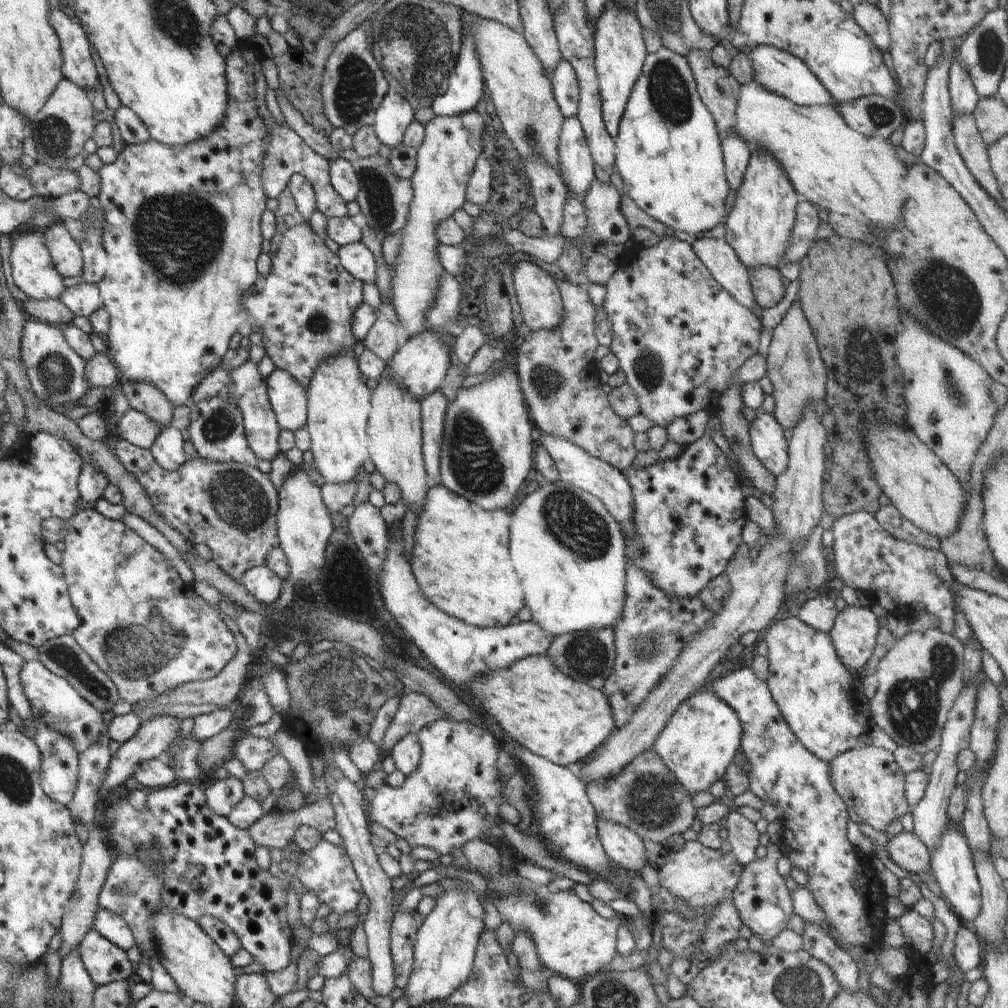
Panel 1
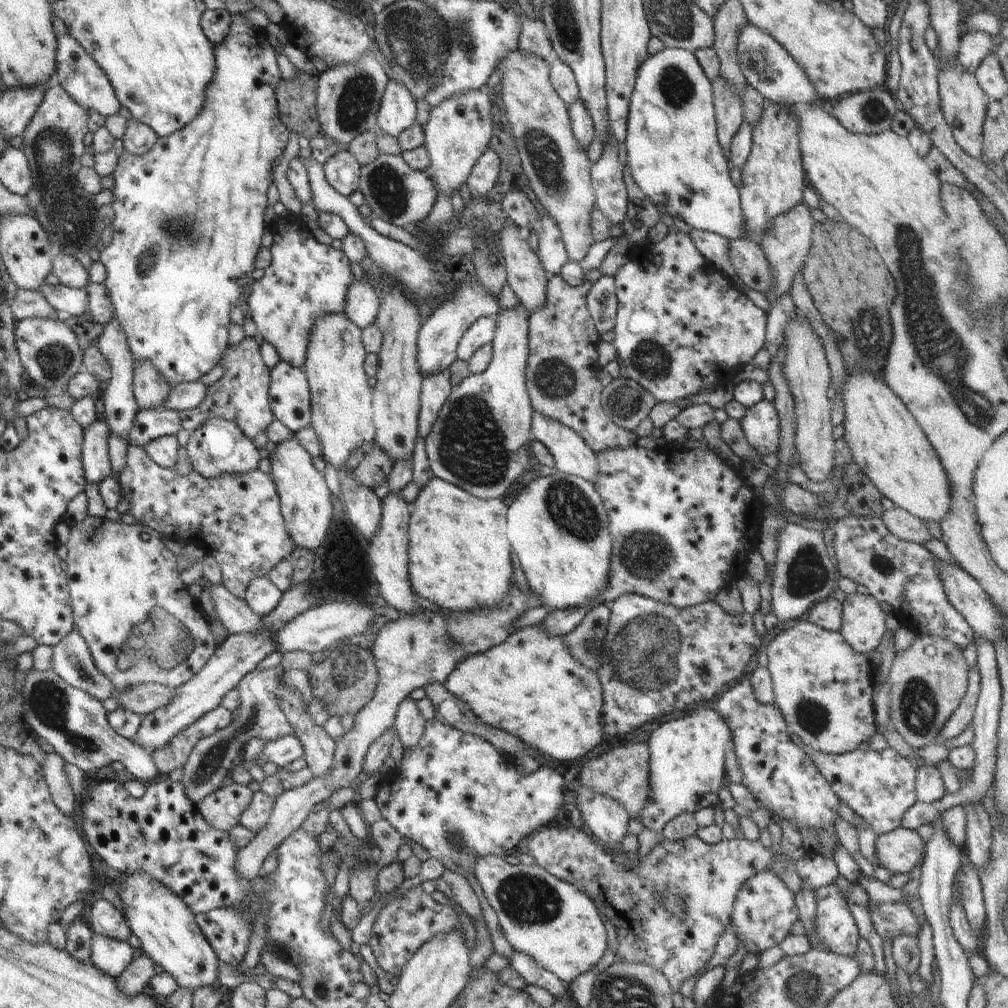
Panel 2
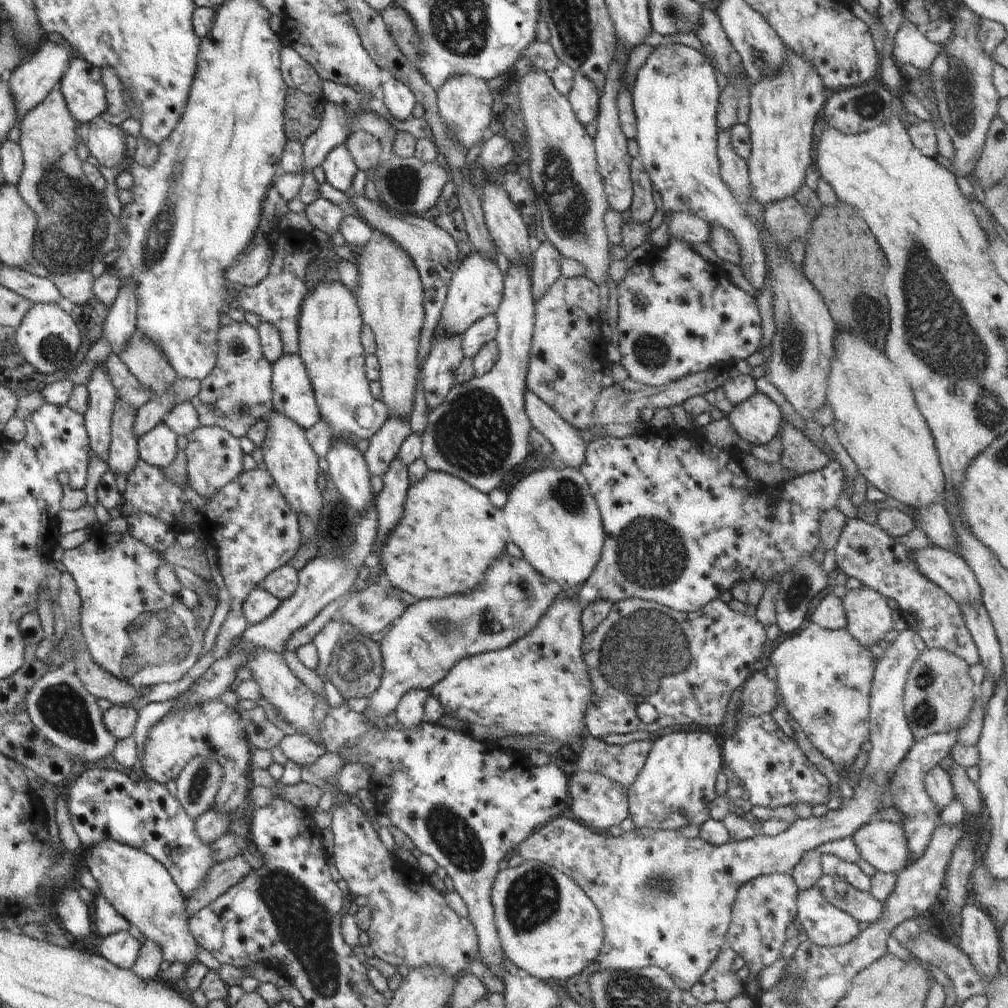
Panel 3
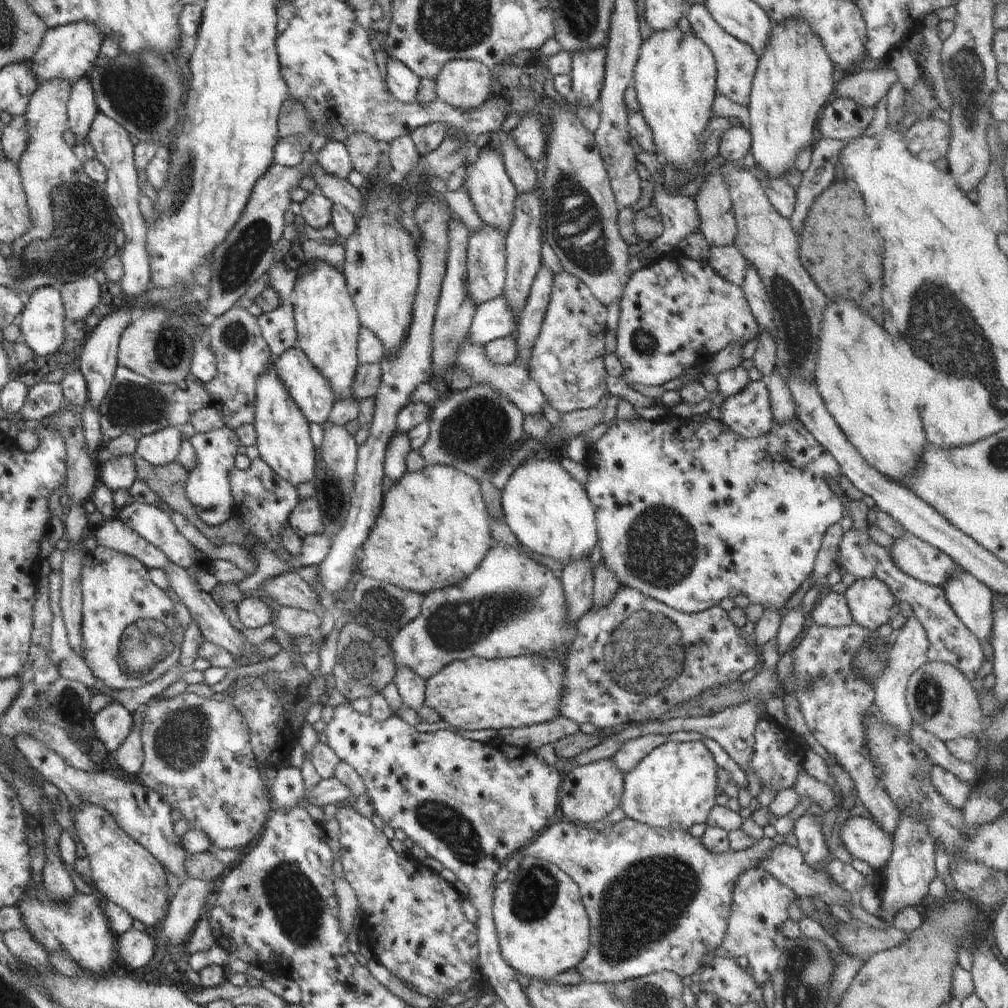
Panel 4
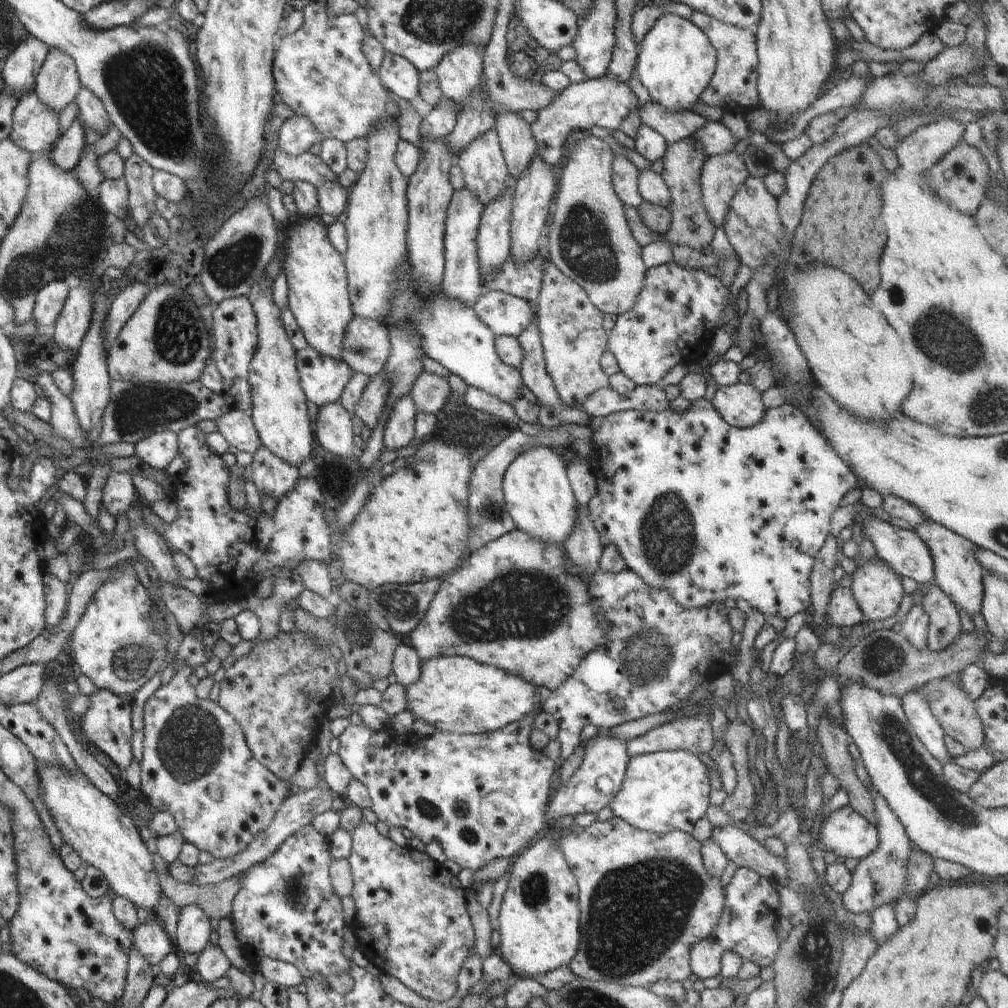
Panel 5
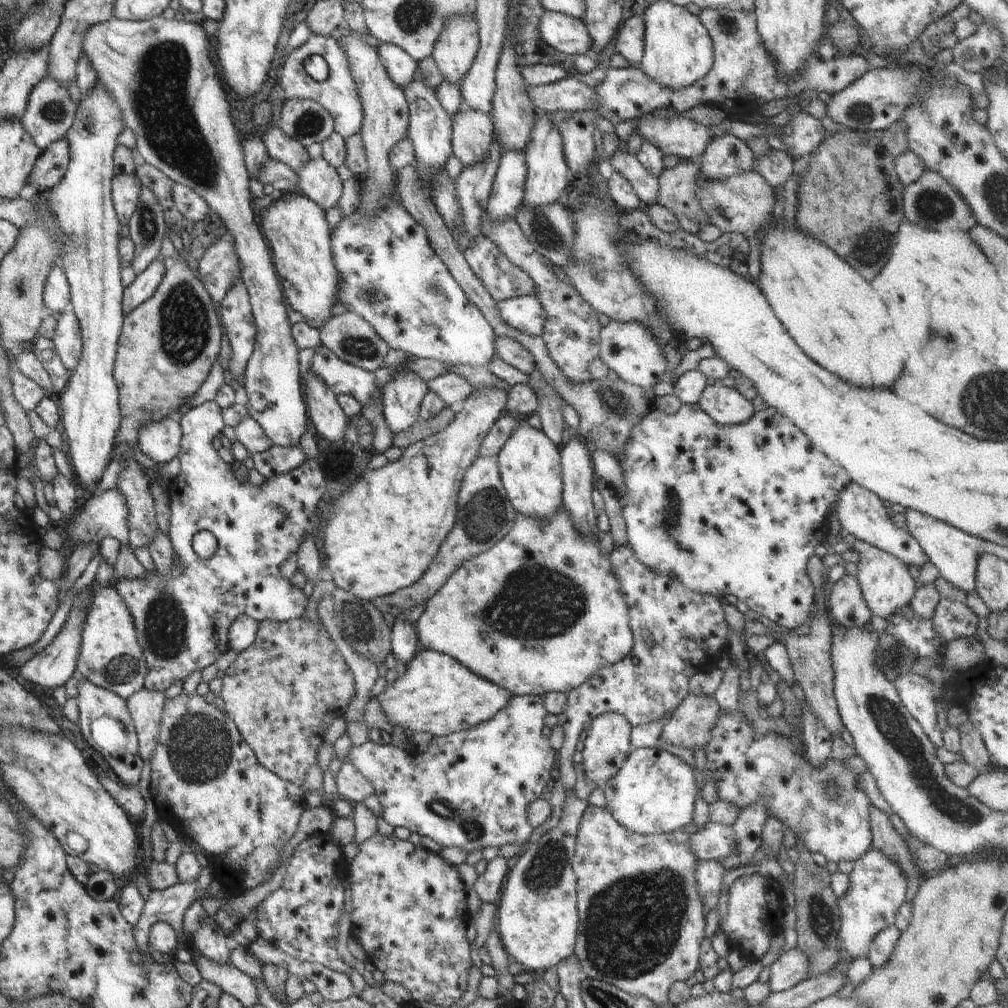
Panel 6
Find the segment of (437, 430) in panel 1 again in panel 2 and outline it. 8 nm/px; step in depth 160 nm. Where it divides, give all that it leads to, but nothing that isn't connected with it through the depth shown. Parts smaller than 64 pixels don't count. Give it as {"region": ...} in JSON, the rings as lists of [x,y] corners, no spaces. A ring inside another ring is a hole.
{"region":[[[448,369],[423,376],[420,394],[419,436],[424,440],[428,438],[438,418],[438,412],[454,388],[449,377]]]}

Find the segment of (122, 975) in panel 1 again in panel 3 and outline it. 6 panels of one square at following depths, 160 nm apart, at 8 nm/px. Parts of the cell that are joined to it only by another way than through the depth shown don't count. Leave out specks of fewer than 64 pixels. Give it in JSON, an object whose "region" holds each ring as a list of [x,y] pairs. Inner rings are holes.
{"region":[[[120,931],[103,937],[96,950],[121,969],[131,969],[138,960],[140,949],[138,939],[132,937],[128,931]]]}

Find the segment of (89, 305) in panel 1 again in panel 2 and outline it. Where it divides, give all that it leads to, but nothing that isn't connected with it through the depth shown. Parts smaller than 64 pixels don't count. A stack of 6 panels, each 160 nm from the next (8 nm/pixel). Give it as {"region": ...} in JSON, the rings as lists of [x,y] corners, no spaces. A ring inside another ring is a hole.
{"region":[[[42,284],[42,288],[38,288],[37,292],[46,298],[46,302],[52,304],[52,308],[66,312],[69,316],[82,316],[88,309],[88,292],[85,288]]]}

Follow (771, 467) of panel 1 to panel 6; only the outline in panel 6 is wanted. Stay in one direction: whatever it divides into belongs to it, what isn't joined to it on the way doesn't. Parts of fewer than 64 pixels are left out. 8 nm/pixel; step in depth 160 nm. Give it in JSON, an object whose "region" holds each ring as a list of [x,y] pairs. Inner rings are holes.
{"region":[[[717,383],[708,385],[698,400],[698,406],[721,425],[745,423],[756,412],[754,405],[735,388]]]}

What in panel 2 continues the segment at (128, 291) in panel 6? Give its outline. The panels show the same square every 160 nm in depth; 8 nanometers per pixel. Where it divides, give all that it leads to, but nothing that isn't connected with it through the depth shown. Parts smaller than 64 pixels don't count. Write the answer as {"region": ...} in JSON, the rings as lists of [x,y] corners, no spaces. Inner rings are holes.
{"region":[[[101,416],[83,430],[82,470],[87,484],[98,485],[113,475],[108,438],[110,430]]]}

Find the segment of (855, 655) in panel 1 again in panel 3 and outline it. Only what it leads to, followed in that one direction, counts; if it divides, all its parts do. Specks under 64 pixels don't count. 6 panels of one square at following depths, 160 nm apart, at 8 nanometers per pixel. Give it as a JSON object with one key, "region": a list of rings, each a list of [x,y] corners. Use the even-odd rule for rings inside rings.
{"region":[[[862,585],[849,589],[842,602],[847,618],[846,630],[865,647],[883,644],[886,632],[894,628],[887,598]]]}

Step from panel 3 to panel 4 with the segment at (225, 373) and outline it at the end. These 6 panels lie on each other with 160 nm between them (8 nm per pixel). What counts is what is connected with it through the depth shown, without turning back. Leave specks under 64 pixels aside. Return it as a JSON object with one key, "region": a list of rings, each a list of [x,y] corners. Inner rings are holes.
{"region":[[[234,305],[230,310],[216,317],[205,331],[208,347],[214,353],[217,362],[216,376],[205,384],[211,398],[209,406],[219,412],[223,422],[226,423],[226,427],[232,430],[242,425],[253,424],[256,412],[257,380],[264,370],[274,365],[274,356],[262,338],[258,319],[245,308]]]}

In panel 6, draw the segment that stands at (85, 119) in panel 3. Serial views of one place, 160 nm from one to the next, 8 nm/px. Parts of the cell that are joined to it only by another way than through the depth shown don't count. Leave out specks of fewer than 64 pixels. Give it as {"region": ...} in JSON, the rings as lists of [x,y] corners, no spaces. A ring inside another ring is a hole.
{"region":[[[67,140],[54,141],[36,159],[27,183],[36,188],[37,194],[41,191],[49,192],[64,178],[69,162],[70,153]]]}

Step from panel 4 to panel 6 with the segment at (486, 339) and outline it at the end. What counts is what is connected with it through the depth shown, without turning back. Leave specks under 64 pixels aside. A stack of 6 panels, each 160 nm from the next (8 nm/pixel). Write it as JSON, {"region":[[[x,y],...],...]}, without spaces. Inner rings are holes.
{"region":[[[536,294],[516,297],[497,303],[501,317],[516,330],[530,336],[541,336],[545,310]]]}

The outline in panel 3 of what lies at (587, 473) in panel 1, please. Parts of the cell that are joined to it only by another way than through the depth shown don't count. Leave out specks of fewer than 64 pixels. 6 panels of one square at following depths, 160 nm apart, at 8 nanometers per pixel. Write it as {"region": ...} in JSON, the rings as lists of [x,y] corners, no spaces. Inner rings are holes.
{"region":[[[528,388],[524,400],[527,417],[532,426],[550,441],[557,452],[556,459],[560,458],[567,467],[580,469],[587,443],[578,436],[577,430]]]}

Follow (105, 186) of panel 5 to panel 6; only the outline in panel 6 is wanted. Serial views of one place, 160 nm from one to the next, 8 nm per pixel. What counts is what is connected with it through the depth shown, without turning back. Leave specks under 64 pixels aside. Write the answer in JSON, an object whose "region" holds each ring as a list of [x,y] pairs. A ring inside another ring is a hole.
{"region":[[[115,174],[111,182],[111,195],[120,226],[128,224],[138,206],[141,182],[135,174]]]}

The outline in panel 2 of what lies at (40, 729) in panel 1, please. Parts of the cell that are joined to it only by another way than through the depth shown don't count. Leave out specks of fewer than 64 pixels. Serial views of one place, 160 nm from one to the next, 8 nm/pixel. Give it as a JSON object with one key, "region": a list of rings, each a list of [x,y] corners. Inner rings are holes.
{"region":[[[58,752],[44,756],[41,773],[44,776],[52,801],[69,817],[75,817],[75,797],[69,778],[64,770],[66,762]]]}

